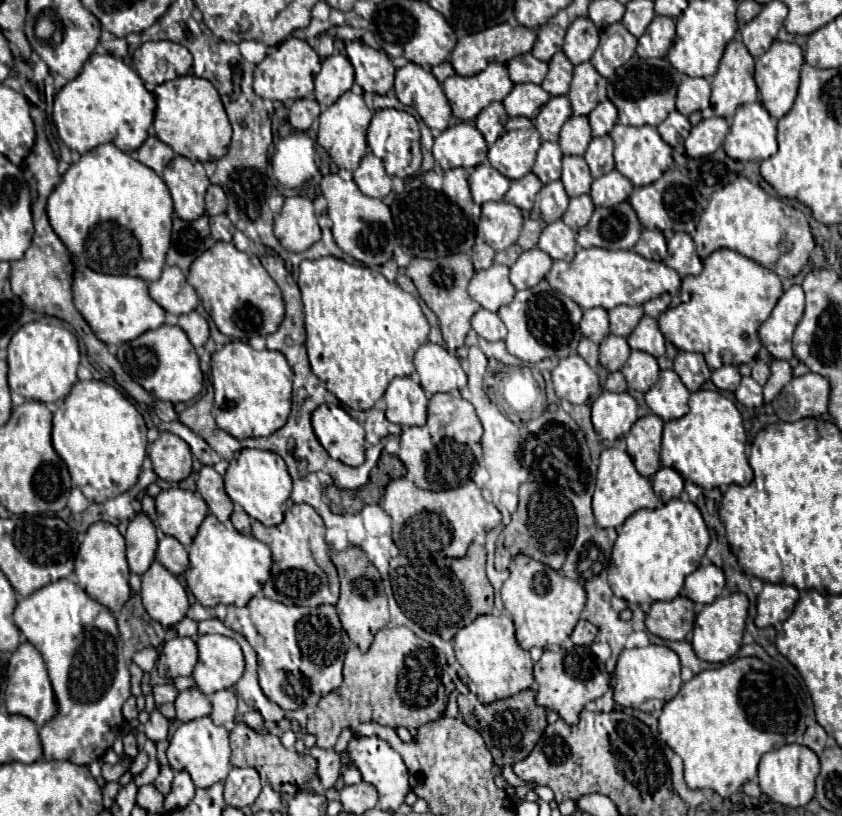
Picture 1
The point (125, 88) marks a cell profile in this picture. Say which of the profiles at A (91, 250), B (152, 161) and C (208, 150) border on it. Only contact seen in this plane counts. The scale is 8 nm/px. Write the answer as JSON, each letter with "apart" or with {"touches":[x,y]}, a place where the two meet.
{"A":{"touches":[107,142]},"B":{"touches":[143,142]},"C":{"touches":[154,110]}}

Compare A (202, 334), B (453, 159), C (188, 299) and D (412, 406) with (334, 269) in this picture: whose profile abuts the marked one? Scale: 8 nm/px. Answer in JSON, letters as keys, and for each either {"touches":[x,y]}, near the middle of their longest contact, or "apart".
{"A":"apart","B":"apart","C":"apart","D":{"touches":[389,383]}}

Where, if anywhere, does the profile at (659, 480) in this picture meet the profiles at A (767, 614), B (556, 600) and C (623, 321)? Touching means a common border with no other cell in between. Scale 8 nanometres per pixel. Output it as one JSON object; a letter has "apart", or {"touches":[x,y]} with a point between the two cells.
{"A":"apart","B":"apart","C":"apart"}

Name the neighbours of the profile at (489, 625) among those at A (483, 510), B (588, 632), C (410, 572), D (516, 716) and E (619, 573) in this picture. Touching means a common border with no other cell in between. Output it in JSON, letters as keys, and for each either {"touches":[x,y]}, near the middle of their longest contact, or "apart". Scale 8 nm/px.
{"A":"apart","B":"apart","C":{"touches":[469,623]},"D":{"touches":[503,698]},"E":"apart"}

